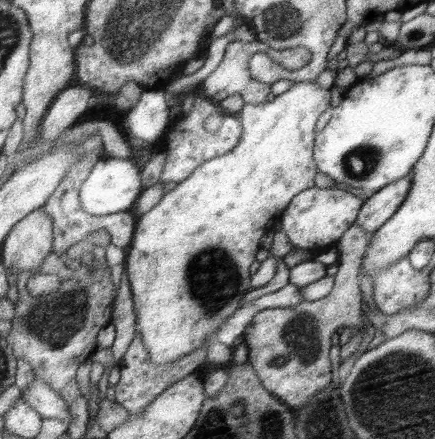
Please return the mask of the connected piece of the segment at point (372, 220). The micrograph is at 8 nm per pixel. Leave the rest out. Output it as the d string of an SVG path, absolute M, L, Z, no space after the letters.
M412 173L394 183L384 185L380 191L368 195L368 199L362 203L362 207L358 211L356 223L364 231L368 231L368 235L376 233L402 205L410 187L412 187Z

